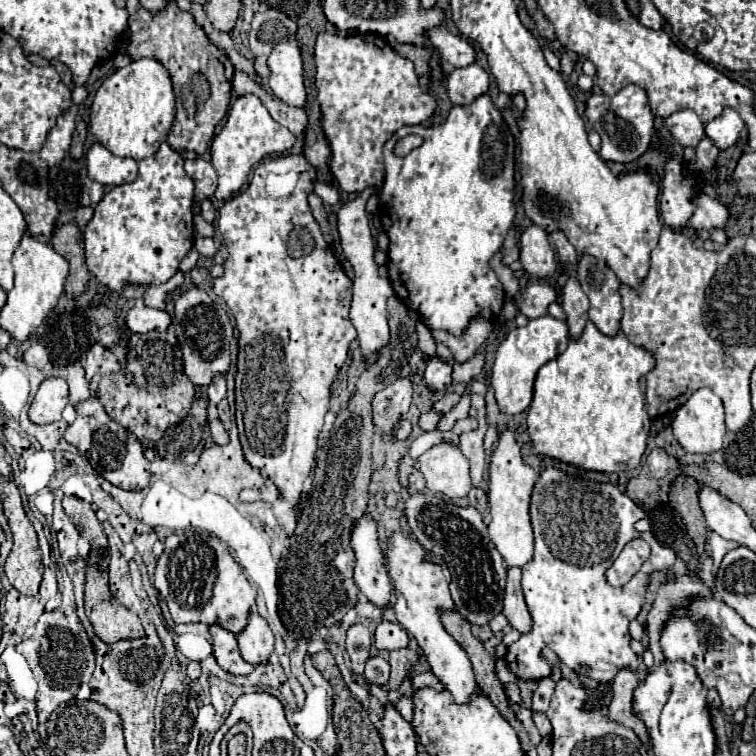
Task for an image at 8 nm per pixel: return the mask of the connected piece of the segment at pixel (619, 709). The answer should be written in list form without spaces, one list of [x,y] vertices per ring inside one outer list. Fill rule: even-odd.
[[[620,670],[611,685],[612,700],[608,704],[608,718],[634,730],[644,746],[648,746],[648,732],[646,726],[638,720],[638,716],[632,712],[632,692],[638,686],[640,678],[634,670]]]

